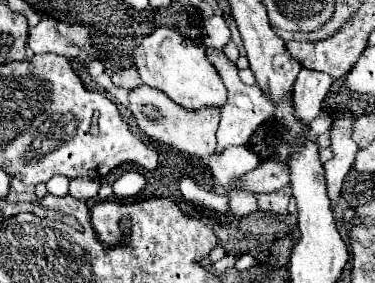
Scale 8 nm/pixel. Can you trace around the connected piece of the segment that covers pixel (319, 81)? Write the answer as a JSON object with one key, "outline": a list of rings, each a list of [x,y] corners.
{"outline":[[[302,69],[298,73],[298,79],[293,87],[293,103],[296,117],[300,121],[309,124],[320,113],[320,105],[330,89],[330,83],[332,83],[332,77],[320,71]]]}

